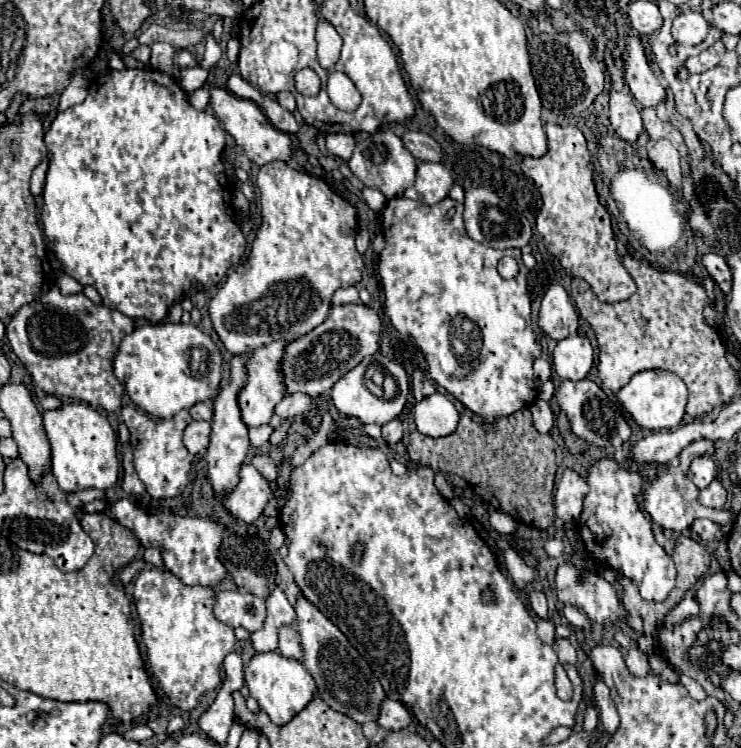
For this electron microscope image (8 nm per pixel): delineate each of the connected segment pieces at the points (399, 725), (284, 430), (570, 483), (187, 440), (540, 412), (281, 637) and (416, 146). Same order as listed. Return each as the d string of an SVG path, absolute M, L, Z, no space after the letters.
M386 698L380 706L380 716L376 722L380 728L386 728L386 730L402 730L412 722L412 716L404 704Z
M282 422L278 428L276 428L276 432L272 432L272 436L270 436L270 446L282 446L284 442L286 442L286 434L288 434L288 428L290 428L290 422Z
M566 470L554 496L558 528L564 528L564 524L574 524L574 518L578 518L582 512L582 500L586 494L588 484L576 472Z
M192 422L188 424L188 428L184 430L184 446L188 448L188 452L202 454L208 448L208 440L210 440L210 422Z
M538 398L530 406L530 412L532 412L532 420L534 420L536 430L540 434L548 434L552 430L552 424L554 424L554 416L552 416L552 410L550 410L548 402L544 402L542 398Z
M282 624L278 630L278 652L282 656L302 660L302 648L300 648L298 632L292 624Z
M406 130L402 134L404 148L416 158L416 160L442 160L442 148L436 140L432 140L428 134L416 132L416 130Z

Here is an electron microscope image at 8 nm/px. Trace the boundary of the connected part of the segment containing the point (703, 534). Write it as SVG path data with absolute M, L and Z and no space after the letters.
M694 520L690 530L694 530L700 536L700 540L724 540L720 524L714 524L710 520Z

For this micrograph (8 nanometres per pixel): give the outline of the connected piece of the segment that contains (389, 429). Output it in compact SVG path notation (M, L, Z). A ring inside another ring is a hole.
M394 418L394 420L390 420L388 424L382 426L382 438L384 438L390 446L398 444L398 442L402 440L402 434L404 434L404 430L402 430L402 422L400 422L398 418Z

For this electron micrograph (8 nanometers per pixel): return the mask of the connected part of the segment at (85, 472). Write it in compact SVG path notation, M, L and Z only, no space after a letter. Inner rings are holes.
M64 402L56 410L46 410L42 422L52 450L52 472L64 492L76 492L82 488L106 490L116 484L116 434L104 414L80 402Z

